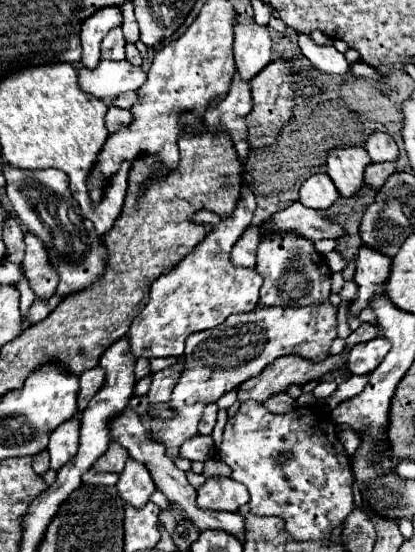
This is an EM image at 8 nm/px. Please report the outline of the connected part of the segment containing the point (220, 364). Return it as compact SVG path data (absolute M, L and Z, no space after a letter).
M329 301L321 305L307 305L307 307L257 307L251 313L237 313L227 317L227 321L223 325L217 325L215 329L191 333L185 341L185 369L169 399L169 409L173 417L169 419L151 417L151 429L149 429L151 439L165 447L169 459L177 459L183 441L197 435L197 423L207 403L217 401L225 391L241 385L249 377L259 375L265 365L269 365L281 355L299 353L311 361L321 361L321 357L329 355L329 345L335 337L337 337L337 311Z

